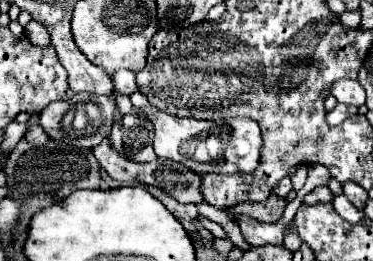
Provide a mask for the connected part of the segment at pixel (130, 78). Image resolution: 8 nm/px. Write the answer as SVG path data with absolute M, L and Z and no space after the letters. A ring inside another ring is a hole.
M115 72L113 92L111 92L109 98L107 96L97 96L93 92L79 92L69 100L59 100L59 102L53 102L47 108L43 108L41 114L39 114L39 124L45 128L45 132L53 140L63 140L63 142L69 142L71 146L93 150L95 146L99 146L111 134L117 96L129 96L135 90L137 90L137 84L135 84L135 74L133 72Z

